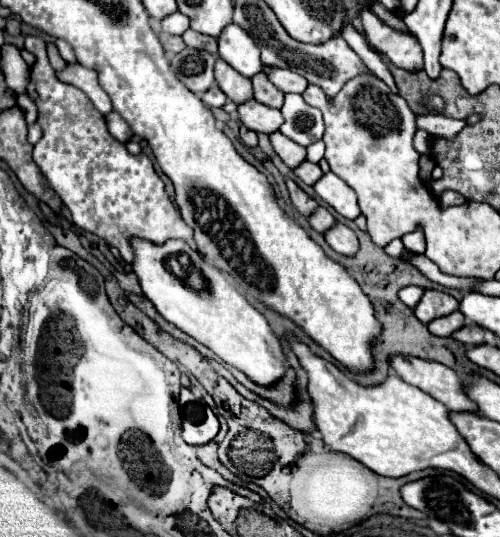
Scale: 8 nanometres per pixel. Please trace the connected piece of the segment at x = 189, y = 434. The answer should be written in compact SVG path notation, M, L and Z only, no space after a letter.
M182 388L182 438L186 444L206 444L218 434L218 418L188 388Z

